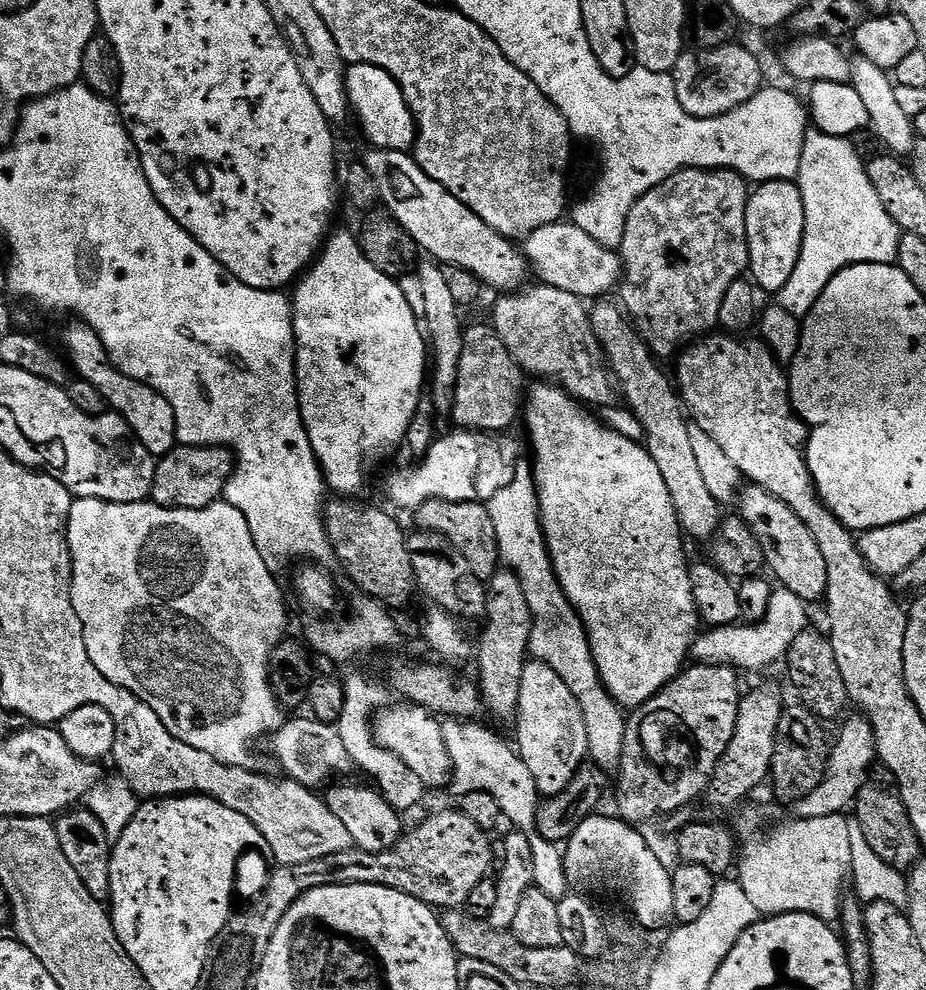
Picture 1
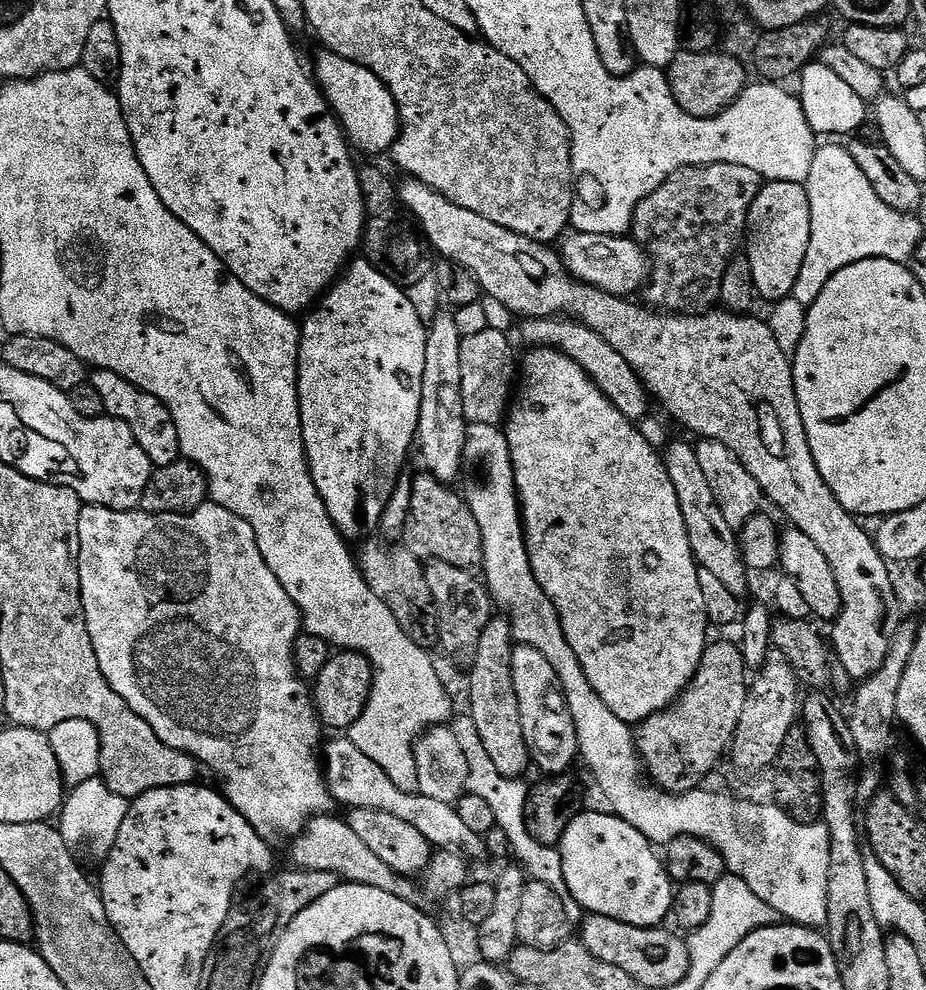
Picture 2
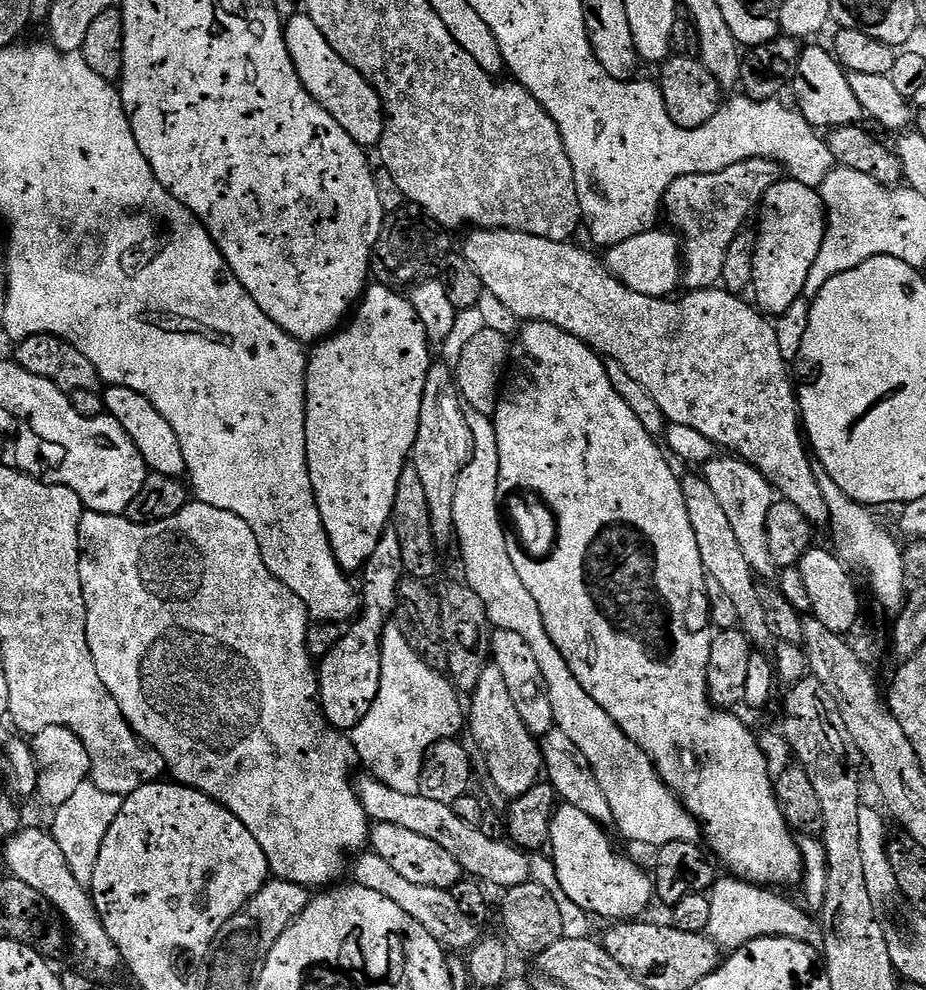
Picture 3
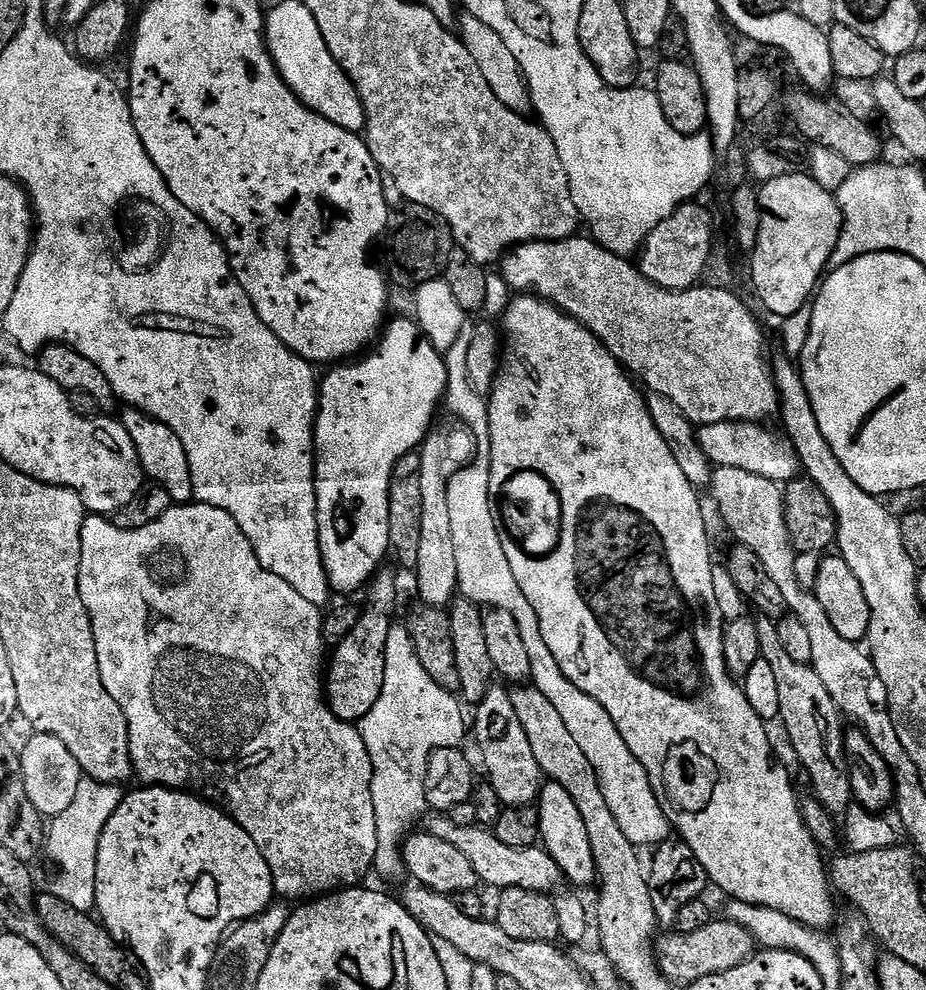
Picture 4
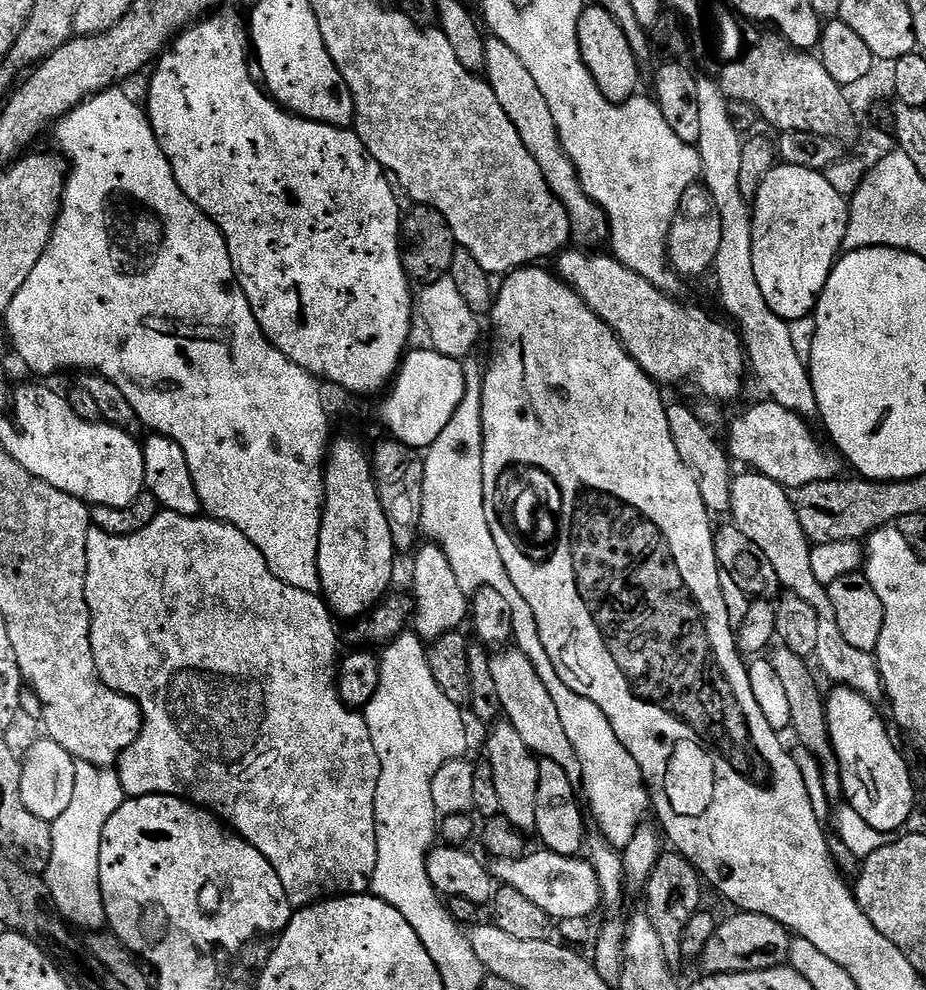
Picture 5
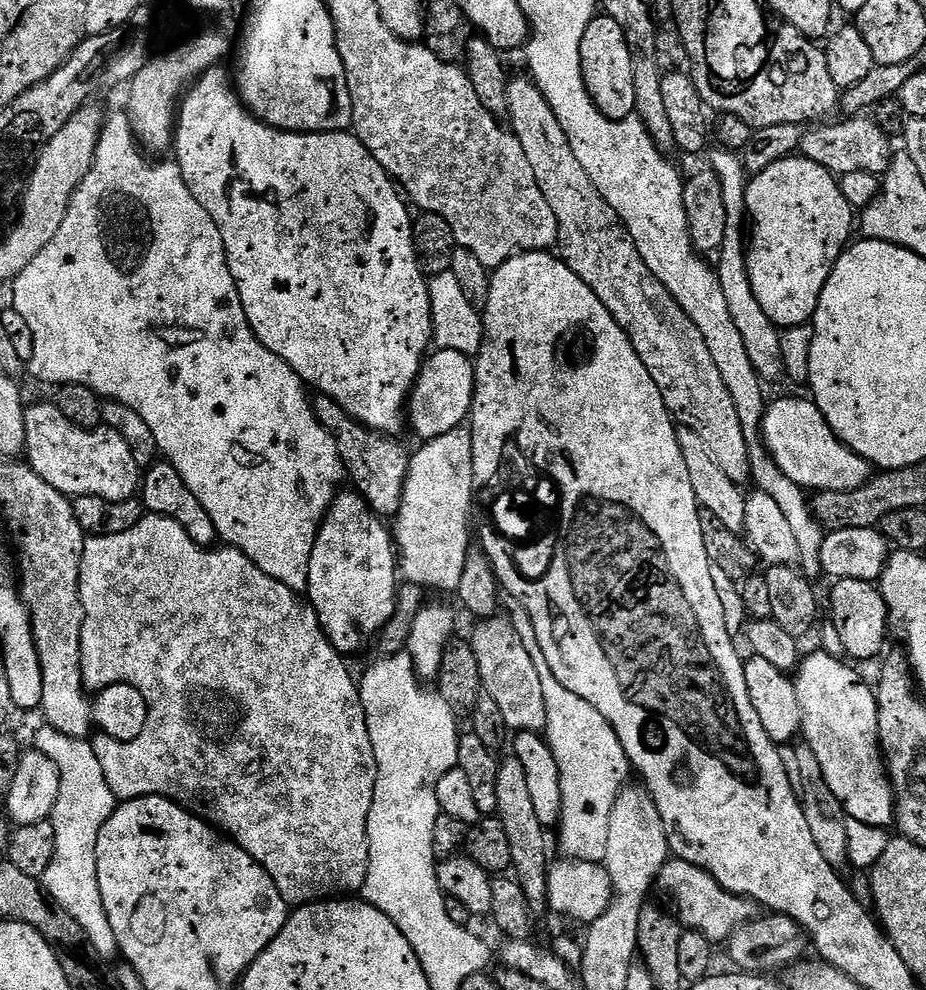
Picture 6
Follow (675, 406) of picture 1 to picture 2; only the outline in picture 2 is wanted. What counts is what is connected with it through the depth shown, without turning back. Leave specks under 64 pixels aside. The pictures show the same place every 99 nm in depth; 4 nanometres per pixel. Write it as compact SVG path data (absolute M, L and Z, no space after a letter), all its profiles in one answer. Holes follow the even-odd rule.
M673 439L663 449L662 459L670 474L670 482L674 482L674 494L678 494L678 506L682 510L682 522L686 522L686 534L690 538L690 550L694 554L697 565L707 575L719 578L722 586L730 590L737 598L744 598L748 592L749 569L744 566L740 556L740 545L737 533L726 522L718 502L714 498L714 490L710 490L710 482L706 482L706 473L698 462L698 454L691 443Z

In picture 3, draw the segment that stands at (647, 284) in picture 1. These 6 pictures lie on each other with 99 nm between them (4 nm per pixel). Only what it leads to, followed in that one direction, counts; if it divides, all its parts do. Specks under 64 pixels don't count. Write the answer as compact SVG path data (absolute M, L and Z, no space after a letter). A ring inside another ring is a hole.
M746 158L746 162L734 162L734 166L726 166L726 170L718 170L710 174L686 174L678 178L666 190L662 205L663 215L673 229L682 237L682 284L685 289L714 288L721 283L722 266L725 265L726 250L737 234L749 222L748 215L757 211L760 199L770 186L785 179L785 169L776 160L770 158Z

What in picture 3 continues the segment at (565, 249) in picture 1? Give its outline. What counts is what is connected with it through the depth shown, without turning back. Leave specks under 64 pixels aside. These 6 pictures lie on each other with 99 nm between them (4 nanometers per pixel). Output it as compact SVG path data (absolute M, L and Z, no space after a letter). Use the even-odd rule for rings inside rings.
M660 231L643 232L607 249L606 267L630 290L647 296L668 298L677 291L675 288L679 289L682 284L682 240L675 231Z

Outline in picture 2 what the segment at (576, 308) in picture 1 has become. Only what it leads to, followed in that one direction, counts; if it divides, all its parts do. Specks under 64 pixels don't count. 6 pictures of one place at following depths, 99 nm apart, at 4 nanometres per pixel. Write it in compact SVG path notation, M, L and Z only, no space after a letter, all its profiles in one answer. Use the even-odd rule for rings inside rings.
M554 316L528 318L521 324L524 325L520 328L520 336L528 343L528 346L556 348L574 362L578 362L578 366L582 366L582 370L586 370L586 374L598 386L598 390L602 390L602 394L606 394L609 402L627 420L639 422L649 415L650 397L648 389L637 378L635 370L626 362L626 358L622 358L622 354L618 354L618 350L614 350L614 346L610 346L610 342L598 338L598 334L594 334L594 330L590 330L578 320Z

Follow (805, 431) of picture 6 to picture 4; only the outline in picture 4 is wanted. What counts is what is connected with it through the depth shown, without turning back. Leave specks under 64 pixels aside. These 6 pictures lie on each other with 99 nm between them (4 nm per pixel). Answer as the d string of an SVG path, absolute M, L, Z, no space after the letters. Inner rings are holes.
M722 422L701 425L697 429L697 436L703 453L713 467L746 470L749 474L758 474L758 478L766 478L783 486L797 479L802 469L794 446L779 431L776 432L771 432L768 426L760 422L747 424Z

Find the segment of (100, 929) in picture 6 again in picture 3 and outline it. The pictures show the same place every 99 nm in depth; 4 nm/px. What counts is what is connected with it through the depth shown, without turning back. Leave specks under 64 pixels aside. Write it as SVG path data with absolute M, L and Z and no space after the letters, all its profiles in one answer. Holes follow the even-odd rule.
M94 783L83 784L74 790L72 797L63 806L55 809L50 825L53 838L66 854L66 862L70 862L70 870L74 870L74 878L85 886L91 885L94 878L94 866L98 866L98 854L102 850L104 835L110 830L114 818L118 818L118 810L122 810L124 797L118 794L106 794L106 790L98 790Z

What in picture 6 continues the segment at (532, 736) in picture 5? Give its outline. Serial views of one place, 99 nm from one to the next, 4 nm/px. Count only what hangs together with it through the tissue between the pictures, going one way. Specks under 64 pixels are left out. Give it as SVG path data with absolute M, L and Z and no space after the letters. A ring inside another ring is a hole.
M497 614L488 619L481 619L470 635L470 643L474 650L474 658L478 658L478 670L482 674L483 695L494 698L498 702L498 710L502 710L502 718L506 718L506 726L513 733L539 732L547 729L546 697L542 694L542 678L538 678L538 669L530 659L522 638L518 638L518 630L511 619Z

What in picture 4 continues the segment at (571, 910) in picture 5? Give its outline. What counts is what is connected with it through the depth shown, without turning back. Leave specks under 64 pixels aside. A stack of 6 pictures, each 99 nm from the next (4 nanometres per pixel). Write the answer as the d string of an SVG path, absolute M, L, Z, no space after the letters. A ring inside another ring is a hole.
M432 814L427 817L426 830L434 838L442 838L442 842L450 842L450 846L456 847L462 855L474 866L478 878L485 885L493 884L496 890L505 888L521 888L522 890L534 890L535 892L555 893L556 887L562 884L560 867L543 847L527 848L526 850L514 850L514 846L505 846L498 842L495 831L484 826L467 828L466 826L454 826L446 814Z

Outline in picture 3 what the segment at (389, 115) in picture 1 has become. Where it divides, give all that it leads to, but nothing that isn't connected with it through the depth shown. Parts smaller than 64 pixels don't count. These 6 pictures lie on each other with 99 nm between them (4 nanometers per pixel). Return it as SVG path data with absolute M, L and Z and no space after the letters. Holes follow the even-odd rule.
M307 14L299 15L289 20L287 17L284 42L302 86L306 86L308 93L332 115L334 122L354 138L357 146L365 150L375 149L384 129L384 107L379 94L372 89L369 80L362 78L362 74L358 74L358 70L354 70L354 66L350 66L350 62L341 58L334 46L322 38L322 30L314 26Z

